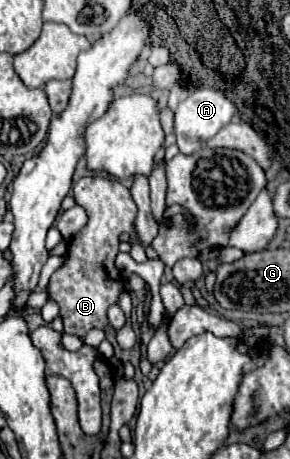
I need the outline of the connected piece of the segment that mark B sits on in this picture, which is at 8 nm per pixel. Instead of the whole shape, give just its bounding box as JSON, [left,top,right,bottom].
[48,175,138,341]

